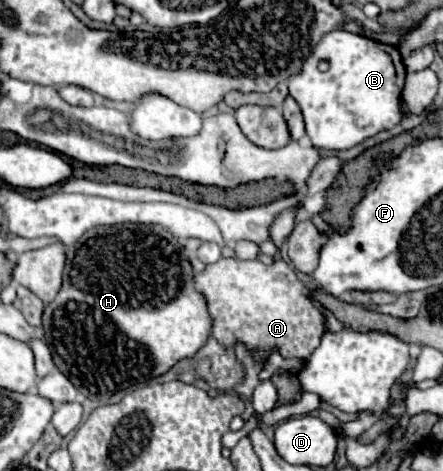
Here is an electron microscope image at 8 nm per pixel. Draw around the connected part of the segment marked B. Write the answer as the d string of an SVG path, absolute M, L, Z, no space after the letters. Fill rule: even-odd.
M335 30L315 46L313 56L303 64L303 72L299 72L299 76L291 76L287 84L289 94L301 106L305 130L313 146L323 150L347 150L401 122L399 104L403 80L405 66L395 46ZM321 60L329 62L327 72L319 72L317 64Z

